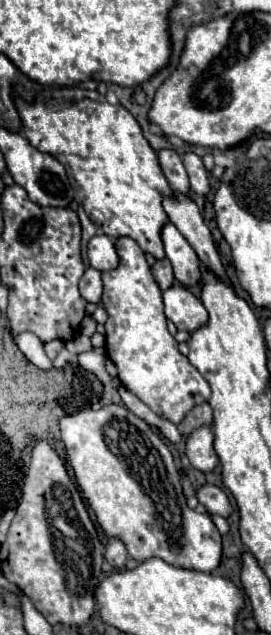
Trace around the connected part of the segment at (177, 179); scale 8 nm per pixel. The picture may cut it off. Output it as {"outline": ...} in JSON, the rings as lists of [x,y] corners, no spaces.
{"outline":[[[163,148],[163,150],[157,152],[157,158],[159,158],[161,170],[163,170],[167,182],[171,184],[171,188],[177,190],[177,192],[187,194],[189,192],[189,180],[187,180],[187,172],[183,168],[181,156],[175,150]]]}

